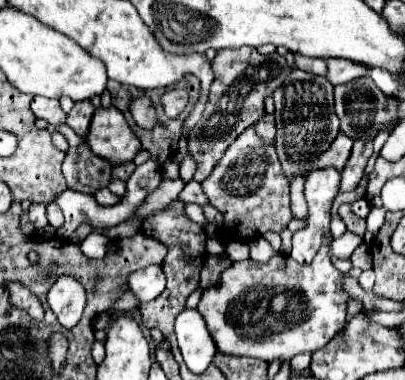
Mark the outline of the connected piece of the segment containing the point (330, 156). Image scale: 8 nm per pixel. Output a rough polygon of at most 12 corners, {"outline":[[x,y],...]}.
{"outline":[[339,133],[329,151],[321,153],[313,161],[317,167],[345,167],[351,155],[353,139]]}

